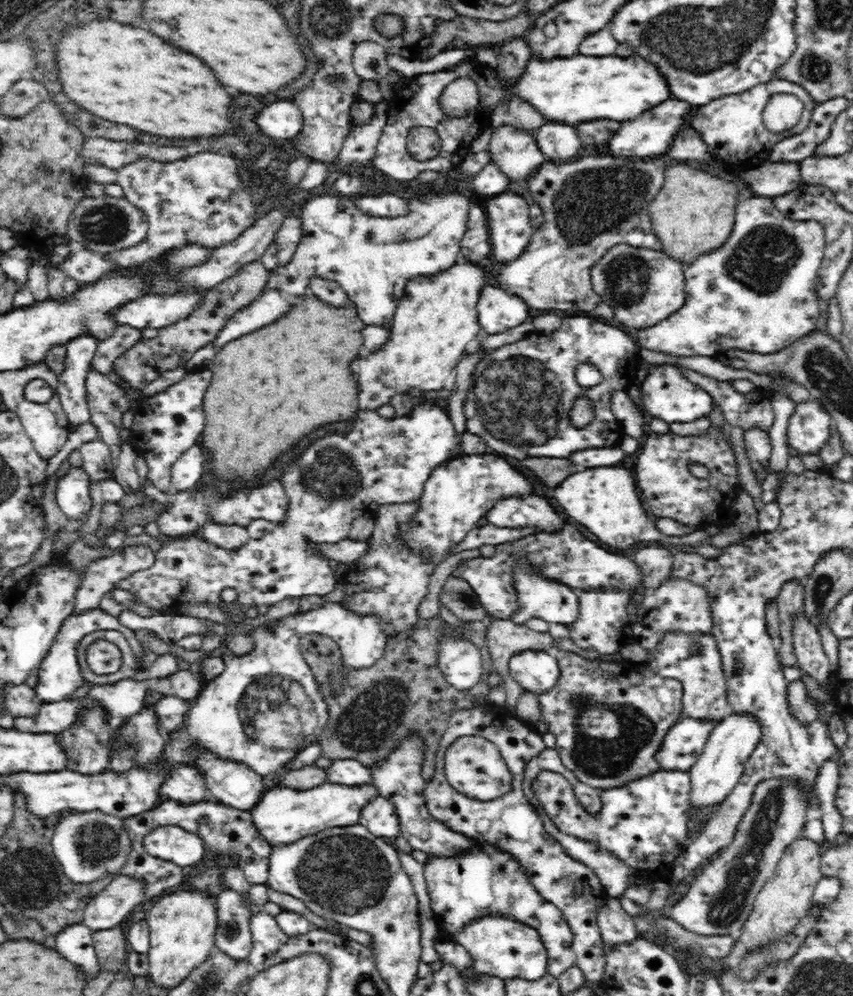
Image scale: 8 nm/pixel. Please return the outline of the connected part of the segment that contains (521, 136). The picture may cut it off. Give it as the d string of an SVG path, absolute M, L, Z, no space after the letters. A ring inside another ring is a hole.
M509 124L493 127L489 132L490 161L495 162L510 181L526 180L528 174L544 162L545 154L538 148L535 132Z

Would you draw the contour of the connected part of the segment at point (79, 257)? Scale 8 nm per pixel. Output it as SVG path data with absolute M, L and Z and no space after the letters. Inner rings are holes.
M88 249L80 250L80 252L71 254L70 258L57 264L66 274L74 277L80 285L86 282L94 282L108 274L110 270L119 268L114 264L104 259L103 253L97 253Z

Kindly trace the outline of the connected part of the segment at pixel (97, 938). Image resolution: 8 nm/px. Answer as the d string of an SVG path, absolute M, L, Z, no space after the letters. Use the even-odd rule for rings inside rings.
M120 925L92 931L91 935L100 970L119 972L121 966L126 962L129 951L127 939L124 938Z

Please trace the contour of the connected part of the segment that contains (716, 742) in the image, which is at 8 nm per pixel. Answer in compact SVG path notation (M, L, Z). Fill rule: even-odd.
M728 715L711 730L708 742L696 764L688 770L691 808L708 808L724 802L744 773L744 764L760 740L760 725L748 715Z

